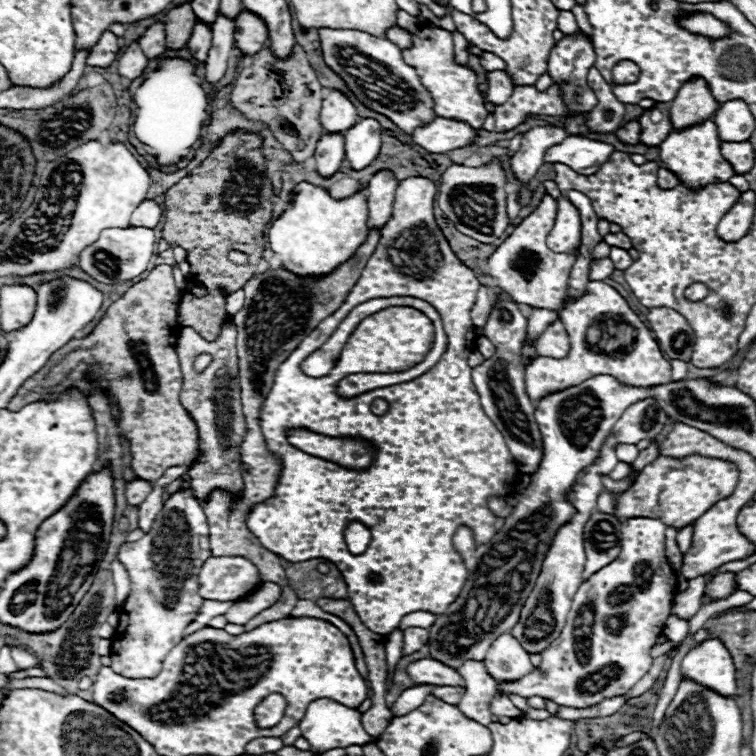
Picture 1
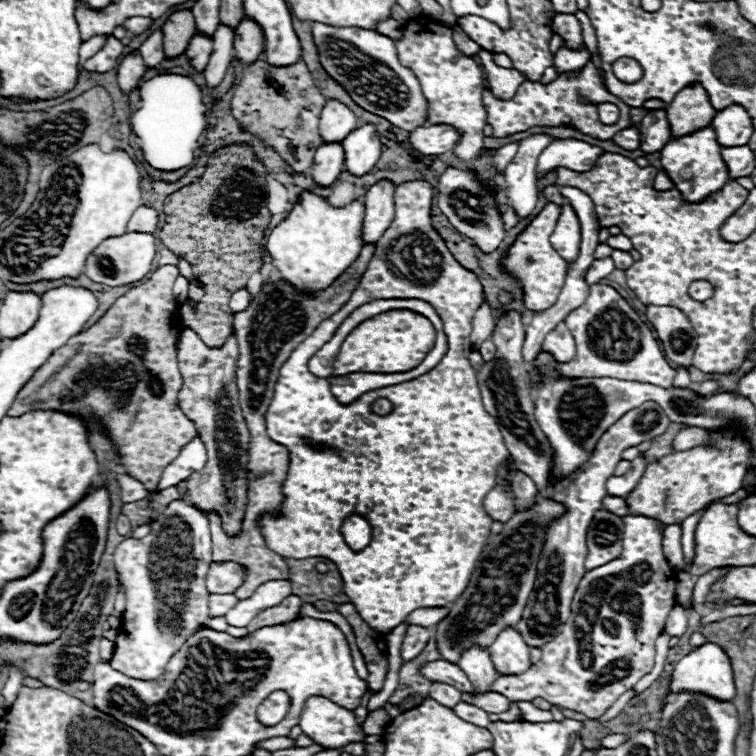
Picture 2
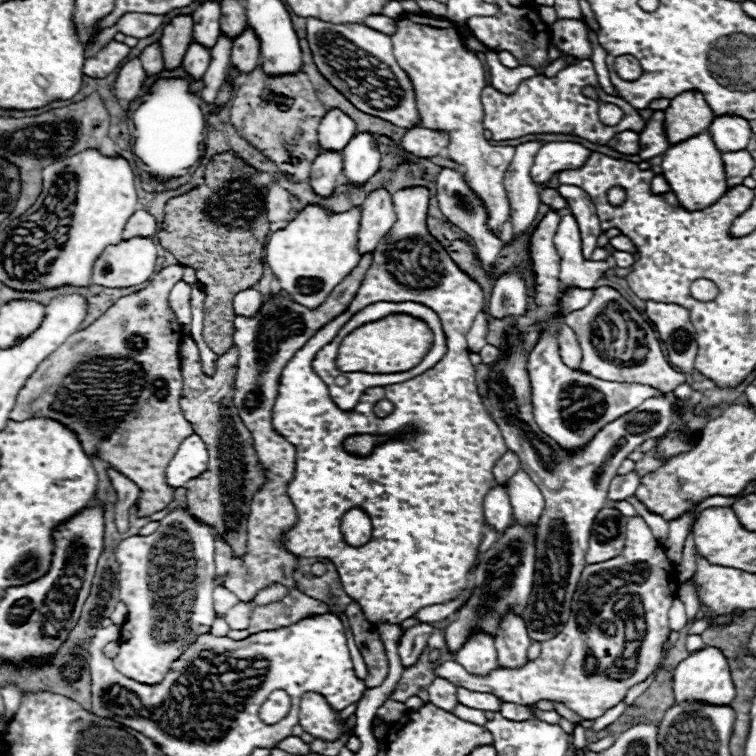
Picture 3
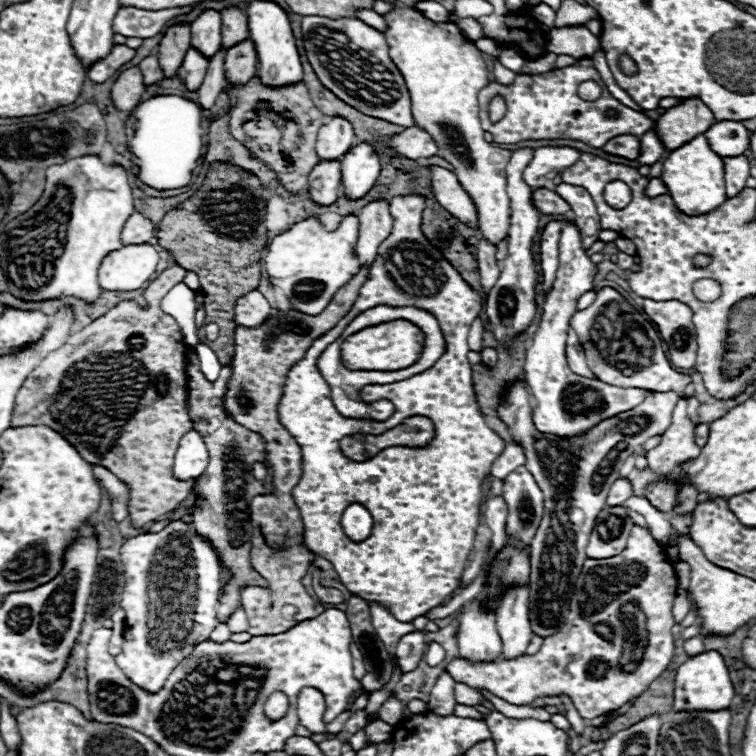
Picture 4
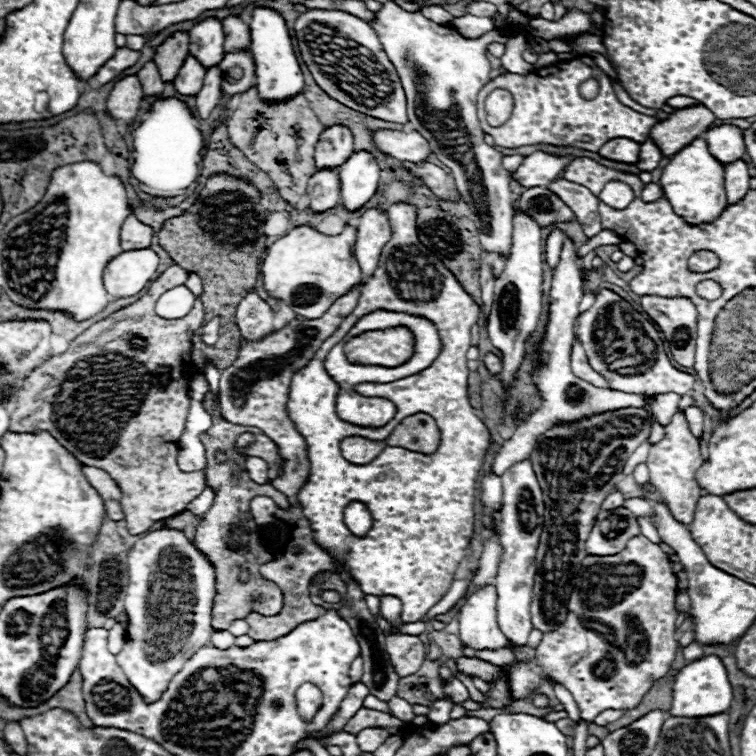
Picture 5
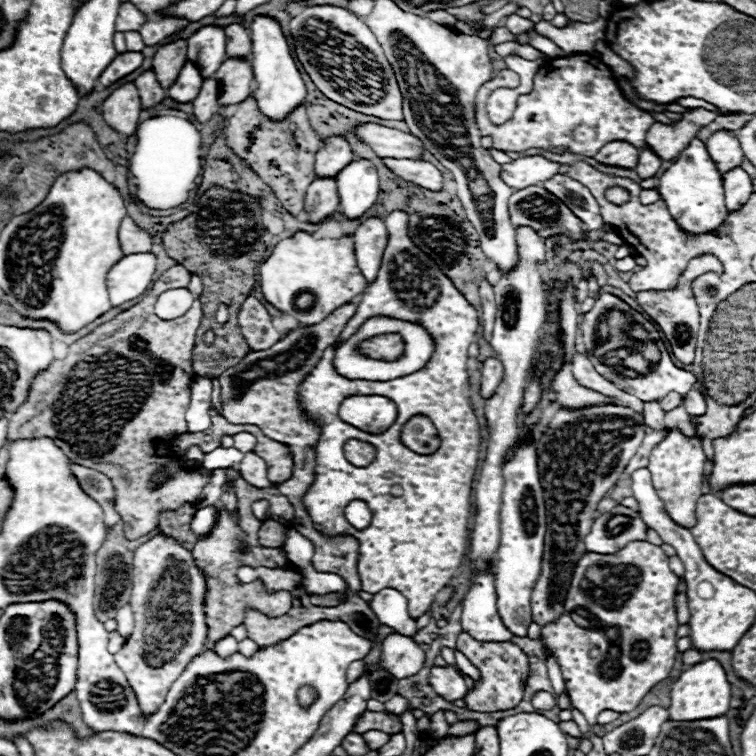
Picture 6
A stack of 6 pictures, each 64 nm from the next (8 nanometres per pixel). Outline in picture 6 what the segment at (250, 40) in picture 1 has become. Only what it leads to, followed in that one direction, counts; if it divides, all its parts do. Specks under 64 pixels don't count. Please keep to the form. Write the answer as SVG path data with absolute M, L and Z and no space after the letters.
M226 58L220 70L214 74L220 82L220 104L242 102L254 90L254 72L250 60Z

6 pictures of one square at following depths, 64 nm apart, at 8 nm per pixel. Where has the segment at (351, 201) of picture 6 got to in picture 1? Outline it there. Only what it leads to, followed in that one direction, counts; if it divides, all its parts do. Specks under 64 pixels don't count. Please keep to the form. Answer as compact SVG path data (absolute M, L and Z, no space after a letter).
M362 118L346 130L344 142L346 142L346 160L350 162L350 168L362 170L368 166L378 154L380 154L380 136L382 136L382 126L374 118Z

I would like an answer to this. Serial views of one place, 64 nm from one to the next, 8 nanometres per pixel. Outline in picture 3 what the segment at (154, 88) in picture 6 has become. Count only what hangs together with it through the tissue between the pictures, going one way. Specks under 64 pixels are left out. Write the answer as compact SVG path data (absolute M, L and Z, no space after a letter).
M152 42L150 46L146 46L140 54L140 60L142 60L142 66L148 76L160 74L160 70L164 68L164 62L162 62L162 50L160 50L158 42Z

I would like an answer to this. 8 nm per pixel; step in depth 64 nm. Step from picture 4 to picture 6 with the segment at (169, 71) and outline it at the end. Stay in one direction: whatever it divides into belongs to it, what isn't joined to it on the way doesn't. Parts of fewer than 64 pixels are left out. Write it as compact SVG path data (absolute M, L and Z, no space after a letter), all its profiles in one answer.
M178 38L158 48L152 68L156 68L154 72L162 88L170 88L176 82L184 64L186 64L186 40Z

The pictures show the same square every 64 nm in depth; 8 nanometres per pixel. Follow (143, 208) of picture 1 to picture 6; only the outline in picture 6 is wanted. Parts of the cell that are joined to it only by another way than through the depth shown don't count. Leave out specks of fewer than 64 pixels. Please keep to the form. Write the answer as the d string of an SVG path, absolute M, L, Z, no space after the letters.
M126 216L122 220L120 230L118 230L118 240L120 240L124 254L136 254L136 252L150 252L152 250L152 236L146 230L138 228L130 216Z

